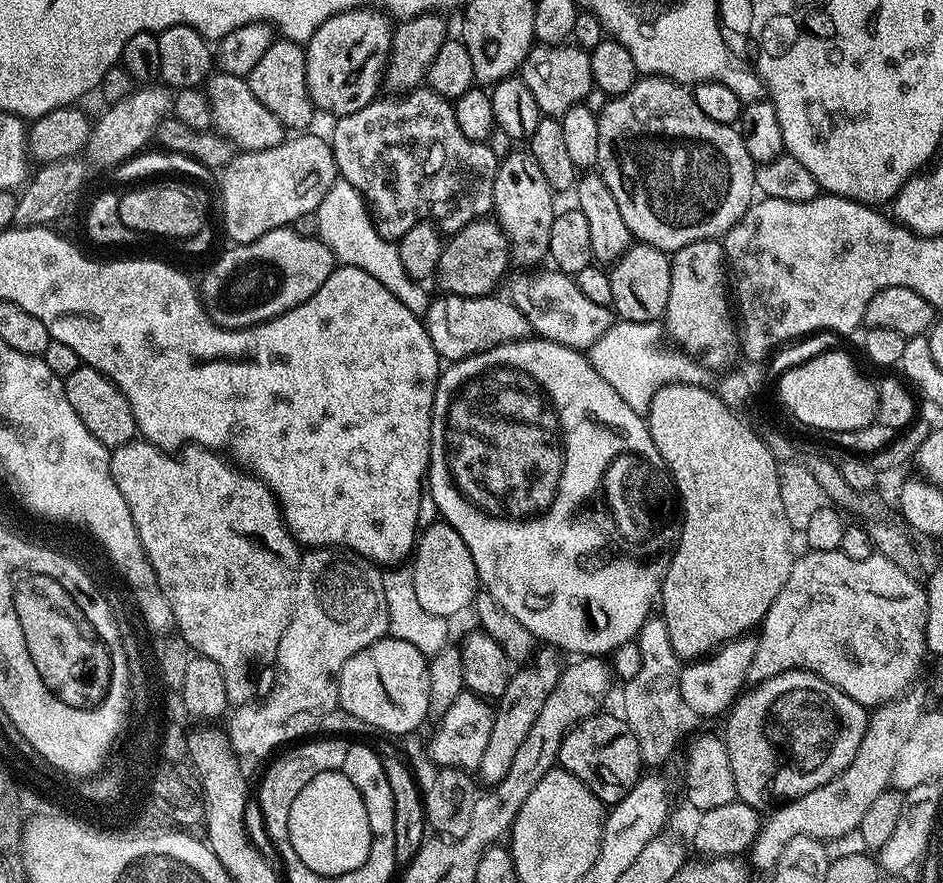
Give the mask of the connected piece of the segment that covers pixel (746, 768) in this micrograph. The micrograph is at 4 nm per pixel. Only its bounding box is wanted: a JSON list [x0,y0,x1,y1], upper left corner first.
[722,670,868,810]

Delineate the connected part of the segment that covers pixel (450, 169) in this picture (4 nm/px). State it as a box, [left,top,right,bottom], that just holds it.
[330,86,498,242]

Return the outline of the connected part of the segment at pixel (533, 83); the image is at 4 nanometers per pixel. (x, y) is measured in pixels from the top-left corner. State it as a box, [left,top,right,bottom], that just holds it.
[518,43,594,118]

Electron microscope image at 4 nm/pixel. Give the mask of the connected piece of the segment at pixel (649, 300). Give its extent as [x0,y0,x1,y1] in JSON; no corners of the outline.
[608,243,672,324]

